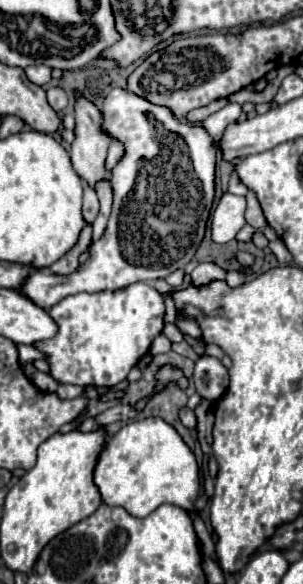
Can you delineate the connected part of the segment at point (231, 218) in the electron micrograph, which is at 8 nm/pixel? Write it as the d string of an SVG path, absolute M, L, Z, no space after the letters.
M225 192L219 206L215 208L213 222L211 222L213 240L219 244L233 240L235 234L245 226L243 214L245 214L245 198Z

